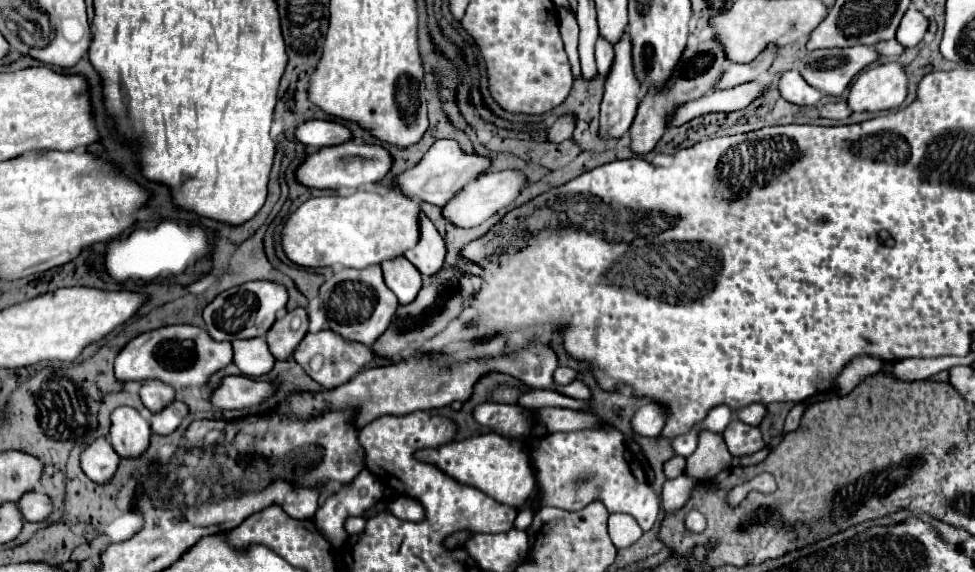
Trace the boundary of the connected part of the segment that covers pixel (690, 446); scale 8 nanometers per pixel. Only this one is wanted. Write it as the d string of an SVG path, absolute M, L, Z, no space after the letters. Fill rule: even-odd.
M690 431L686 435L680 435L676 439L672 439L672 449L676 455L682 455L682 457L690 457L696 449L696 431Z

